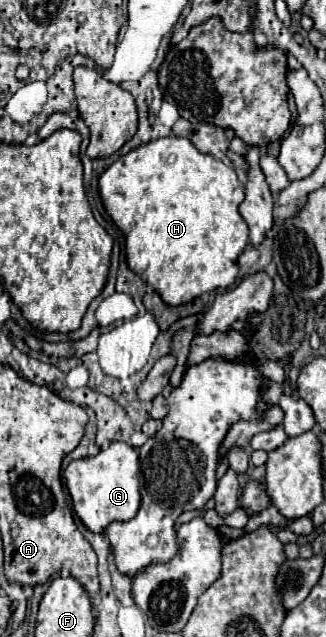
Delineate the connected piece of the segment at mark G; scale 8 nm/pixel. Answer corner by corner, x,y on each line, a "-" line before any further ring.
113,442
93,458
71,462
65,470
65,486
71,494
75,514
91,532
105,532
113,520
131,520
141,502
139,458
135,448
125,442

